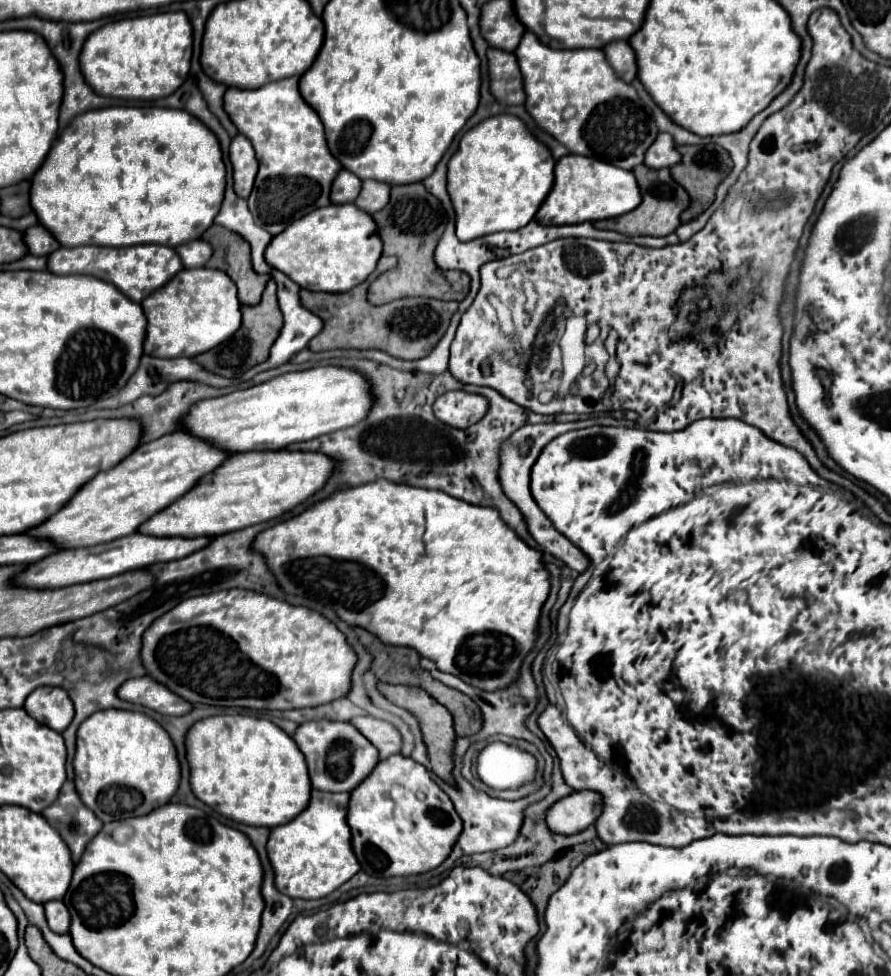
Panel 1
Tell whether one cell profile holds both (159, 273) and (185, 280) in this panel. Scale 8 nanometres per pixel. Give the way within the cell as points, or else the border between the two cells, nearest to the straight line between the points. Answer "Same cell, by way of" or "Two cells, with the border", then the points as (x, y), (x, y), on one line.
Two cells, with the border (140, 303), (149, 294), (161, 289), (161, 286), (164, 286), (171, 278), (174, 278), (174, 275), (177, 275), (184, 267)

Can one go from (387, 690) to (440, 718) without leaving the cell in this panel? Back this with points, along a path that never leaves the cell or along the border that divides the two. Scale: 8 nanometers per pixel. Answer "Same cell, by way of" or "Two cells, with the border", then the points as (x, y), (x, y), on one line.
Same cell, by way of (414, 702)

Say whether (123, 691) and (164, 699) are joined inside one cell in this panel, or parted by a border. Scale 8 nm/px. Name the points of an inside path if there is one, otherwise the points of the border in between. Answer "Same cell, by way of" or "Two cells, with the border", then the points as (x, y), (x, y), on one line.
Same cell, by way of (151, 683)

